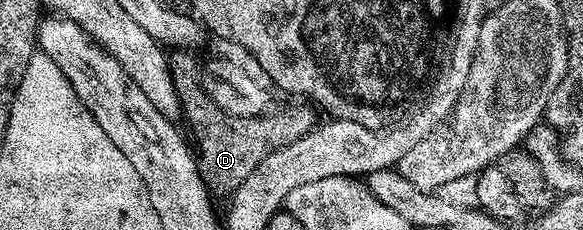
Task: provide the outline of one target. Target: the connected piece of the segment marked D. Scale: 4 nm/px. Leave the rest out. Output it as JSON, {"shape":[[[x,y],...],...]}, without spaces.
{"shape":[[[175,49],[169,55],[170,75],[178,93],[180,114],[183,119],[186,117],[186,122],[190,125],[189,137],[196,151],[198,172],[206,189],[214,196],[230,196],[234,190],[240,188],[240,184],[244,184],[244,180],[248,180],[248,176],[255,170],[256,164],[264,160],[264,156],[309,134],[316,125],[315,111],[306,105],[307,107],[290,106],[279,114],[267,112],[261,118],[232,116],[216,108],[208,92],[204,92],[200,81],[200,62],[197,62],[194,56],[191,51],[180,49]]]}

